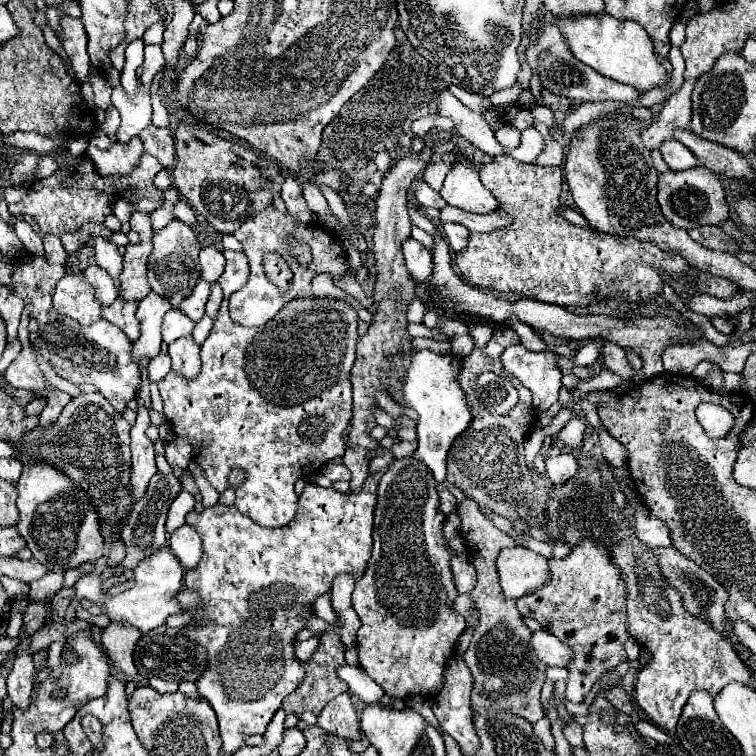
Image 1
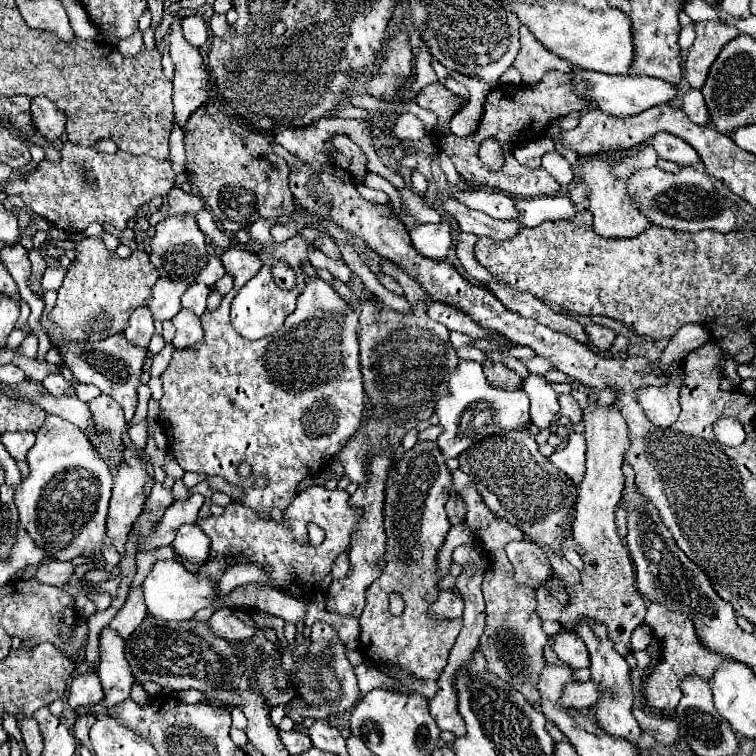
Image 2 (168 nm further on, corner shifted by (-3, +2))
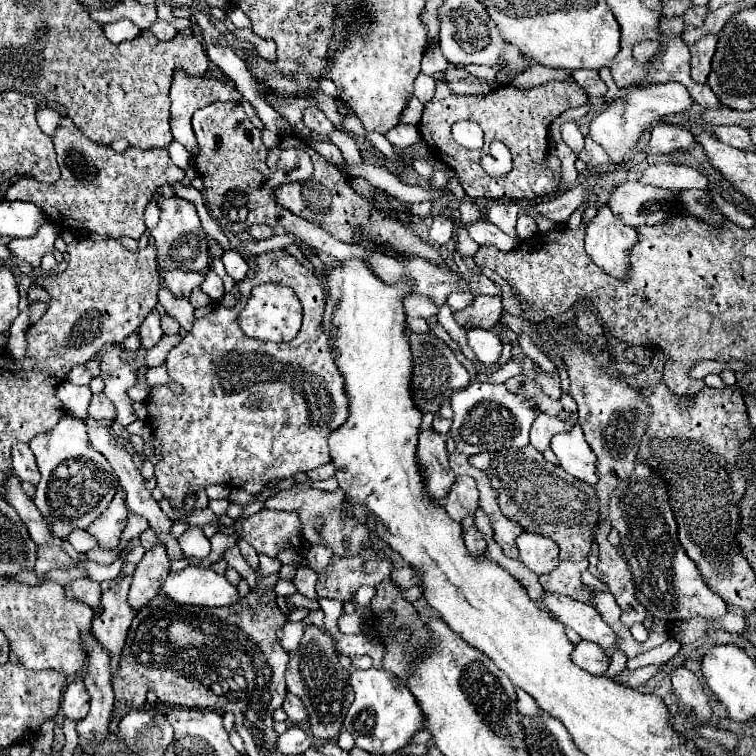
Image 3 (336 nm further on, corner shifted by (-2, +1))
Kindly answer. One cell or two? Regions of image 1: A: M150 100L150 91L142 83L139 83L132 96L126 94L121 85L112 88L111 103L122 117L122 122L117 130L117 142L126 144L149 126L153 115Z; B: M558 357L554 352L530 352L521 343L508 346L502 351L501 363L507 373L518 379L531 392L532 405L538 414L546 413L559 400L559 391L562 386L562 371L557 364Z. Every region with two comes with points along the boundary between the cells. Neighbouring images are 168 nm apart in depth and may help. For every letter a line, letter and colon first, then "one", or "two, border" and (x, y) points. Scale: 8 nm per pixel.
A: one
B: one

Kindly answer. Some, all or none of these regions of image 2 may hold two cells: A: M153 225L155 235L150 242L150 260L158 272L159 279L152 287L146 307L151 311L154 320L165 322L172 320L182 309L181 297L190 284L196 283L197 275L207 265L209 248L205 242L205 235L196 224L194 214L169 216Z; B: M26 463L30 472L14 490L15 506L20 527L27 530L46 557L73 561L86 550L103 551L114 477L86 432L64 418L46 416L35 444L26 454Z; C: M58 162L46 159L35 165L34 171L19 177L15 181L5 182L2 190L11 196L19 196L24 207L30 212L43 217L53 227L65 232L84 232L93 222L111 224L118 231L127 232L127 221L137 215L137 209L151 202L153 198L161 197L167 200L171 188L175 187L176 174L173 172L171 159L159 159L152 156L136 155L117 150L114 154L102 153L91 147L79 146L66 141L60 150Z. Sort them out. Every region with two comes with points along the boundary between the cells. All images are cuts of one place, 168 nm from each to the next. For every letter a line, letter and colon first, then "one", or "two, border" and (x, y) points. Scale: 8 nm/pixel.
A: two, border (159, 278), (185, 280), (189, 284)
B: one
C: one

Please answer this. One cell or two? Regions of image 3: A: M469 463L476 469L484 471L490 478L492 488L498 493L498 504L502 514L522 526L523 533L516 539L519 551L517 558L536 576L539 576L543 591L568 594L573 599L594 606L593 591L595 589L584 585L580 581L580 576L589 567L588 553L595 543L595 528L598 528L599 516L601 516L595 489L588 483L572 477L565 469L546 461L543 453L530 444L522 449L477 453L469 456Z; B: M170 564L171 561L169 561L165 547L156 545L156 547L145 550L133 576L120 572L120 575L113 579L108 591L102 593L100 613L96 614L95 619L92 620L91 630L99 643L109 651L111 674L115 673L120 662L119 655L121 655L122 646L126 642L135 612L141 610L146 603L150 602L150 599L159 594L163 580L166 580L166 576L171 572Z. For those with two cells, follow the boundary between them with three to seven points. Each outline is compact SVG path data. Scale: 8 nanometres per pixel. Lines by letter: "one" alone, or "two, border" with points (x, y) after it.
A: two, border (523, 531), (537, 531), (549, 536), (559, 550), (558, 564), (551, 571), (539, 576)
B: two, border (132, 576), (127, 594), (127, 602), (135, 611)

